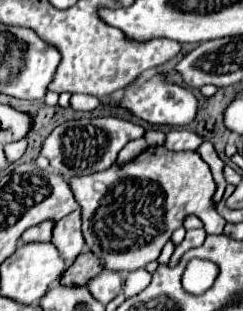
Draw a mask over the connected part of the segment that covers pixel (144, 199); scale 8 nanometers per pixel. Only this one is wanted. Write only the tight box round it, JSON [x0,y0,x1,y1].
[69,147,225,273]

